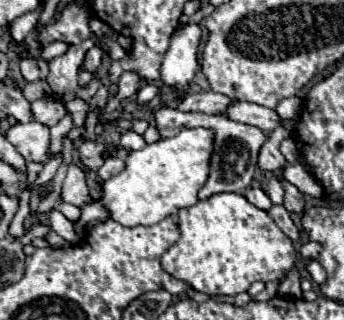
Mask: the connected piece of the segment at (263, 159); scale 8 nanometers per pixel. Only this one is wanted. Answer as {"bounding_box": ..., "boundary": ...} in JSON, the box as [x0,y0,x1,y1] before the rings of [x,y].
{"bounding_box":[258,137,286,171],"boundary":[[[270,137],[266,141],[266,145],[260,149],[258,167],[262,171],[278,171],[278,169],[284,169],[286,167],[286,159],[280,153],[280,139]]]}

